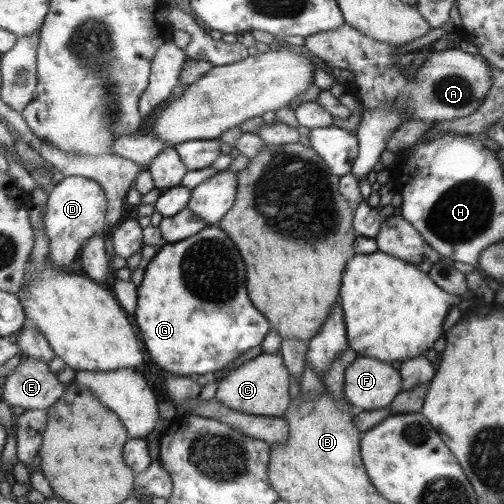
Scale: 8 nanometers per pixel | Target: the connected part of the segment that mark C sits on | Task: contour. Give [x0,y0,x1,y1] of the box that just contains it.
[215,353,291,417]

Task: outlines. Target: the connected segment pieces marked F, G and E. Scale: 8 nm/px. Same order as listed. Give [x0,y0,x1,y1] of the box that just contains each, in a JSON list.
[[343,355,402,410],[134,224,270,376],[2,356,64,410]]

